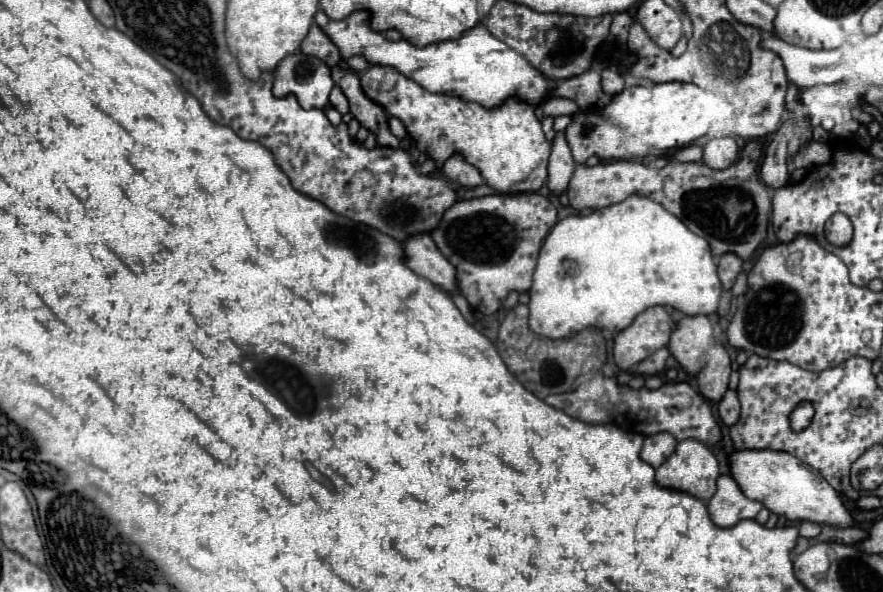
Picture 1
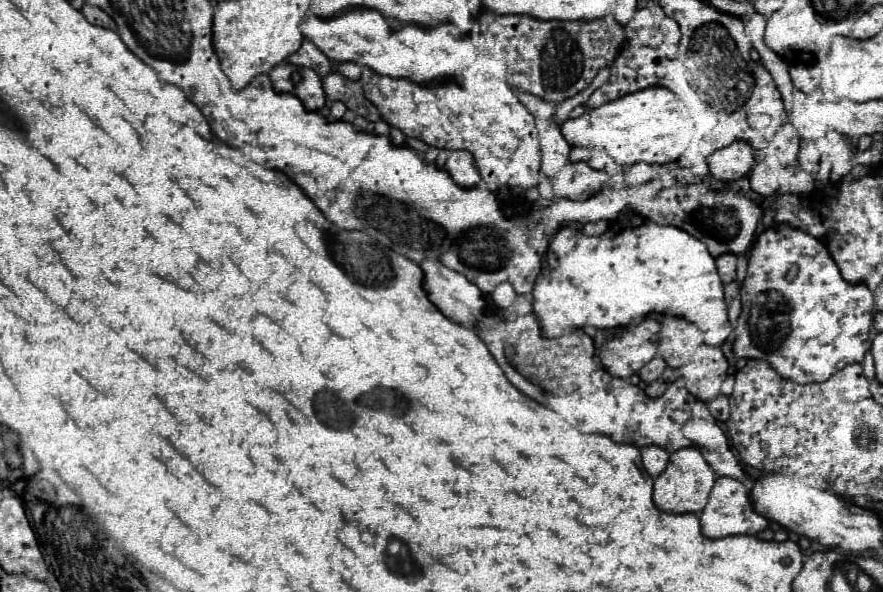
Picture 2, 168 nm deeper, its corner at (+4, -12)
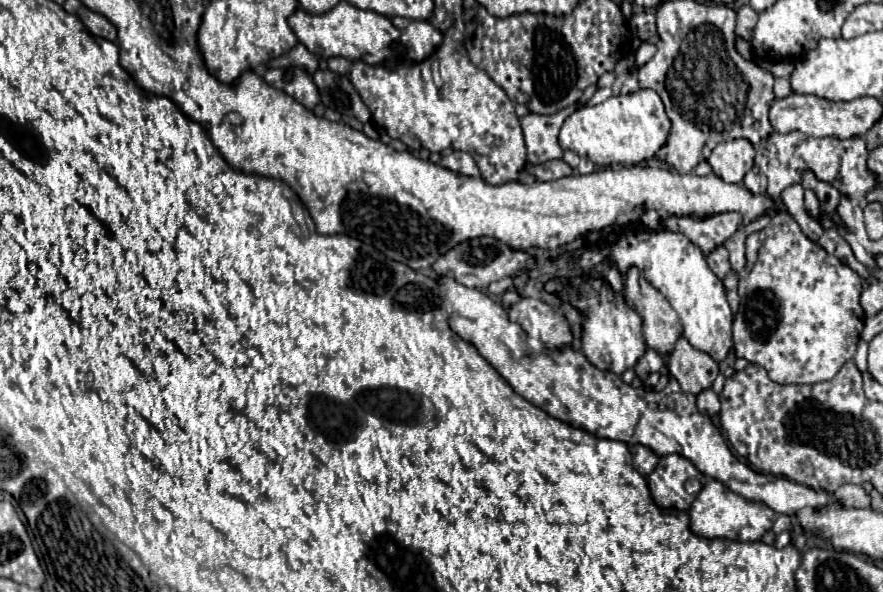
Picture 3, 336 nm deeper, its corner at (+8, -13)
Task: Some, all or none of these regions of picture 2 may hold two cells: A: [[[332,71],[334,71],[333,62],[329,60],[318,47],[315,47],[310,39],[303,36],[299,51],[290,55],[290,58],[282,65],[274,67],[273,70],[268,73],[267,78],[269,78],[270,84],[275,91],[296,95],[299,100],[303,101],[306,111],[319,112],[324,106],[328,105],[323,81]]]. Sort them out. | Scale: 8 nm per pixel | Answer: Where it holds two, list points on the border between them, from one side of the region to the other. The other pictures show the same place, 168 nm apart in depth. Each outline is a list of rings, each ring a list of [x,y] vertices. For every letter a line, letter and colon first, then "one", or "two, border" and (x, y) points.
A: two, border (287, 61), (308, 66), (323, 78)

